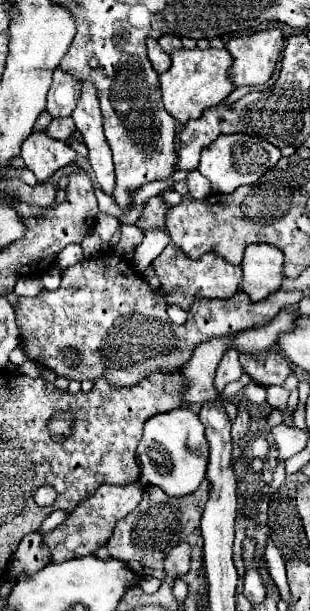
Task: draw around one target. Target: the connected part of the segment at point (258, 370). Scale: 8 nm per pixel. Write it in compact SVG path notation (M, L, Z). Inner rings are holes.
M269 352L267 360L257 360L253 356L241 356L239 362L243 366L243 372L247 372L253 378L253 382L261 386L283 384L283 380L291 372L289 364L275 352Z

